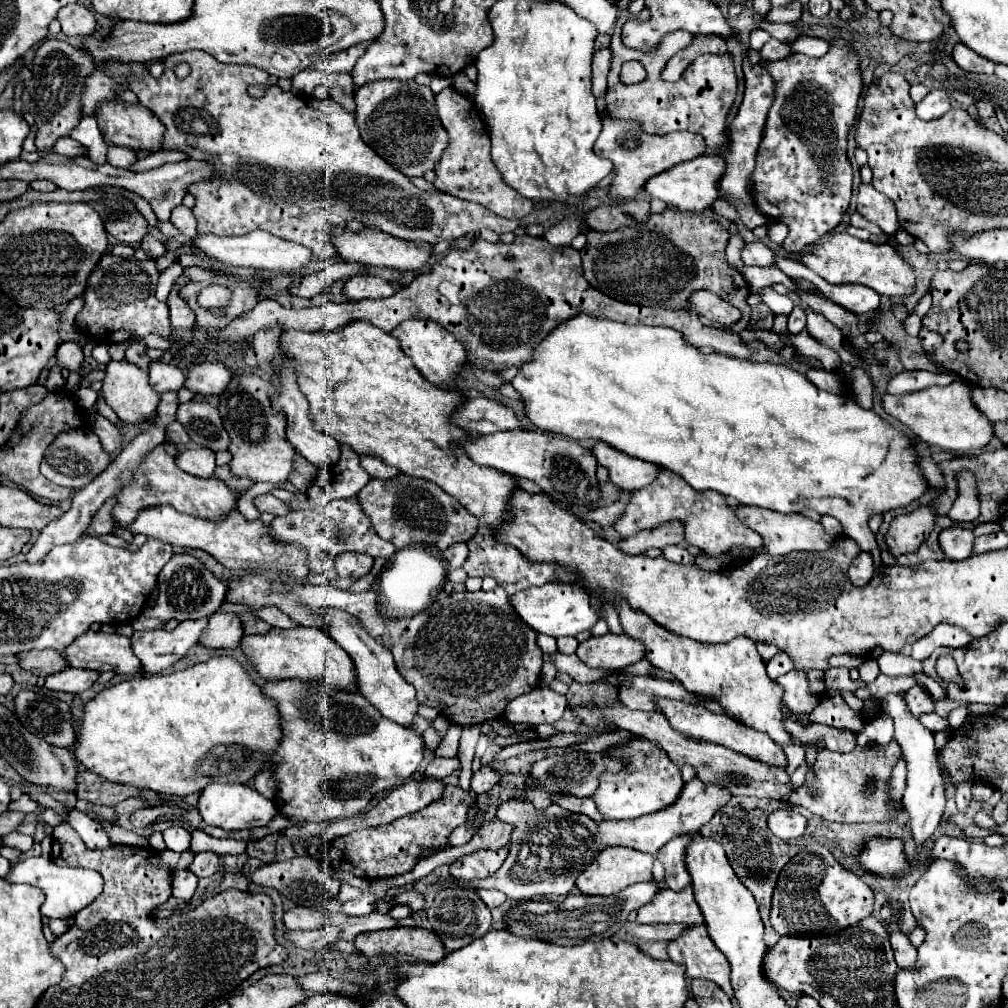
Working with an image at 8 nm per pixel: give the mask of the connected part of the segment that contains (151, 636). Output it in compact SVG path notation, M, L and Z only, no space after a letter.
M197 619L183 621L173 631L135 631L131 637L133 653L139 657L147 673L163 673L167 669L173 669L175 663L183 659L191 647L199 645L205 627L207 619Z

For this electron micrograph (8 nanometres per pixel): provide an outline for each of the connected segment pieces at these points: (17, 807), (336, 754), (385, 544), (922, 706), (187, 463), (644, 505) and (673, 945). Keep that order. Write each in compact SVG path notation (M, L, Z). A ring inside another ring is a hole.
M22 795L19 800L11 801L8 805L9 811L21 811L24 813L31 813L41 808L43 806L37 805L28 795Z
M269 681L263 685L263 693L269 693L269 697L279 703L281 727L285 733L283 743L271 759L275 779L279 781L275 803L281 813L299 823L329 823L335 819L353 817L365 809L373 795L407 781L423 761L425 739L415 727L403 727L395 721L387 721L359 693L333 691L335 689L327 689L327 685L303 685L301 681ZM327 781L331 785L329 789L323 789Z
M343 499L331 501L325 507L313 507L307 511L293 511L285 517L275 517L269 525L269 535L281 543L297 543L307 551L307 567L309 571L321 575L327 573L329 565L341 553L365 553L371 557L389 559L395 553L395 547L389 547L389 541L381 539L371 525L371 519L363 513L359 501Z
M919 685L911 687L911 689L905 693L905 701L907 701L909 713L911 713L913 717L917 717L917 719L919 719L923 713L933 711L933 699L931 699L929 693L927 693L923 687L919 687Z
M185 449L175 457L175 463L179 469L195 477L213 477L215 453L209 449Z
M663 469L659 477L647 485L641 491L635 491L631 495L629 505L625 507L623 515L613 525L623 537L635 535L641 529L651 529L667 521L685 521L685 541L689 545L695 545L701 549L705 557L721 557L733 551L733 547L739 549L755 549L761 547L763 541L759 533L751 531L743 523L737 521L733 515L733 509L725 503L725 497L715 491L695 491L691 485L683 481L677 473L671 473Z
M689 927L677 939L667 945L669 959L687 967L687 977L709 979L725 989L730 998L734 996L729 983L729 961L715 949L715 943L707 935L707 927Z

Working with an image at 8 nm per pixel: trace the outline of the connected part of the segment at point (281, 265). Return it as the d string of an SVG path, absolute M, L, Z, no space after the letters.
M251 231L241 237L219 237L215 233L197 233L191 241L193 249L203 253L209 259L215 259L223 265L233 267L249 267L255 271L285 271L285 273L301 273L301 269L309 267L311 263L311 249L281 237L275 237L267 231Z

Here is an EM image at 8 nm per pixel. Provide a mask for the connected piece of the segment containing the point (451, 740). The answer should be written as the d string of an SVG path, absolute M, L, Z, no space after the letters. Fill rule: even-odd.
M451 724L449 730L435 751L437 757L454 757L457 755L462 727Z

